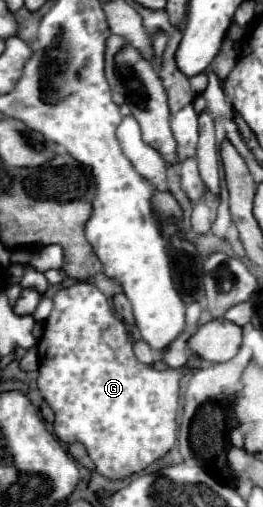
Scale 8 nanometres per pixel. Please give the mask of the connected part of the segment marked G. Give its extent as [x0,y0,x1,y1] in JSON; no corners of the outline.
[37,282,185,480]

